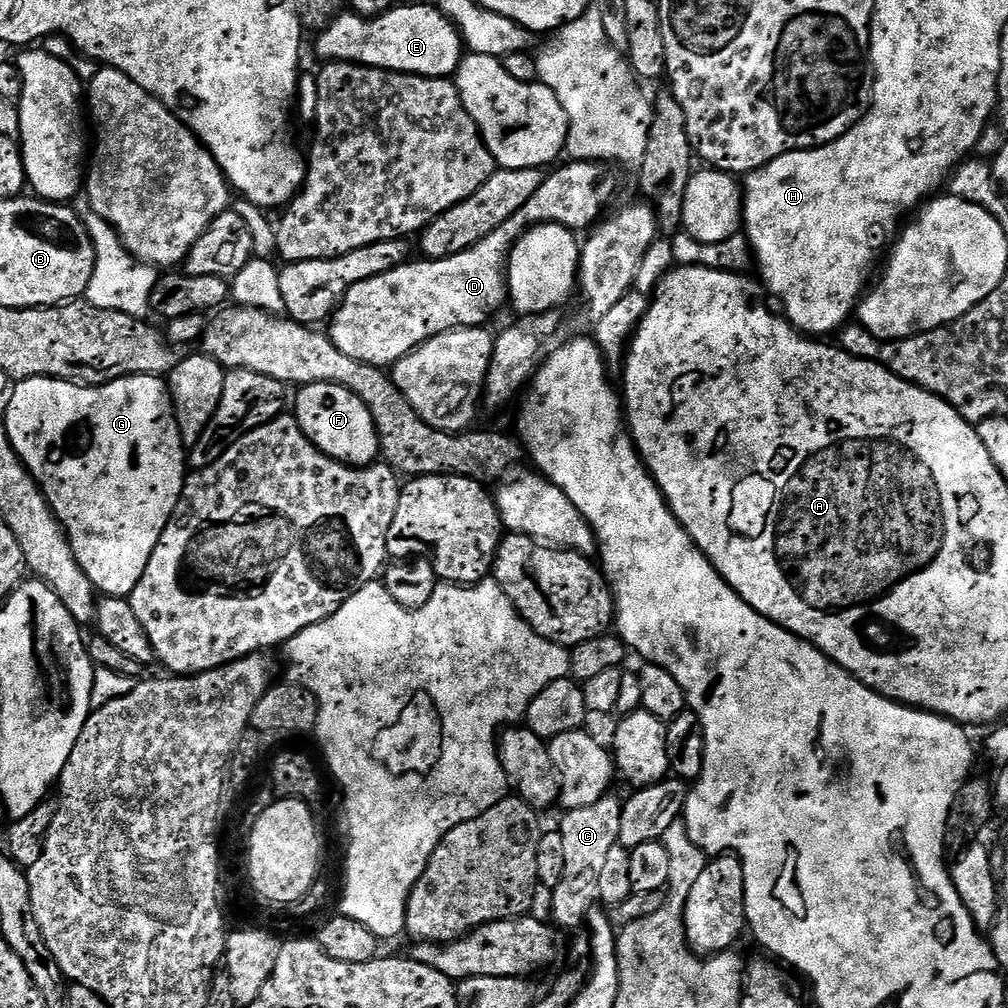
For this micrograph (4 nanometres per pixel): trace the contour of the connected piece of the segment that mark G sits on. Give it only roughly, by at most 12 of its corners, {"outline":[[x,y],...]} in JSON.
{"outline":[[35,376],[2,416],[94,589],[186,479],[167,383]]}

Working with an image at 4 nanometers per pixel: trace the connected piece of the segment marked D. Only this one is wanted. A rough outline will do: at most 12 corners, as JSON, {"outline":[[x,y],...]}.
{"outline":[[561,163],[474,246],[355,284],[326,331],[387,369],[506,304],[538,224],[595,225],[615,167]]}

